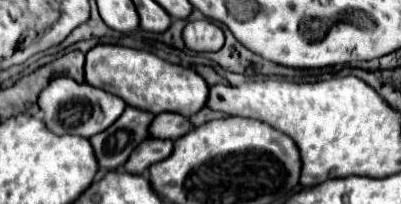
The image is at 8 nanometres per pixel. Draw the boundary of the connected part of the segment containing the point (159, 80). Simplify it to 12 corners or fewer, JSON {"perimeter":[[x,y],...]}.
{"perimeter":[[95,45],[85,79],[127,105],[195,115],[209,95],[189,67]]}

